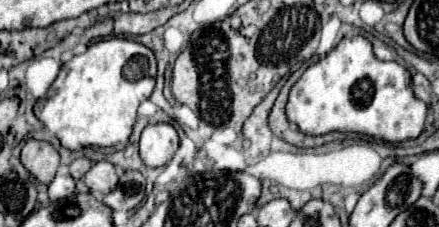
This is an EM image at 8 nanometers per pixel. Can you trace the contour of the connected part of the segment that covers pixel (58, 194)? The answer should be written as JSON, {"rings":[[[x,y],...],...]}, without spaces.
{"rings":[[[56,174],[56,178],[48,184],[50,200],[62,200],[74,194],[74,178],[70,174]]]}

